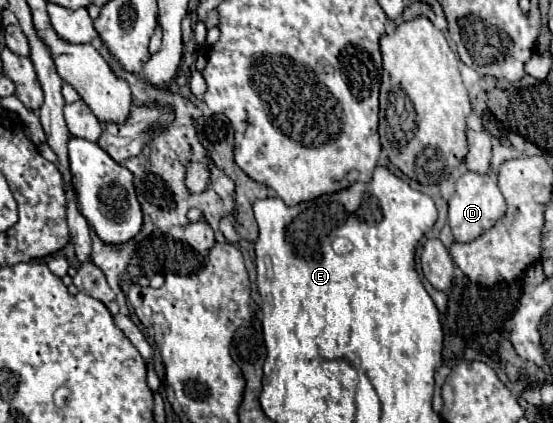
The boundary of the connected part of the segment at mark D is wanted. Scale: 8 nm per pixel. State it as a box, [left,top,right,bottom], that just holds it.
[449,171,505,243]

